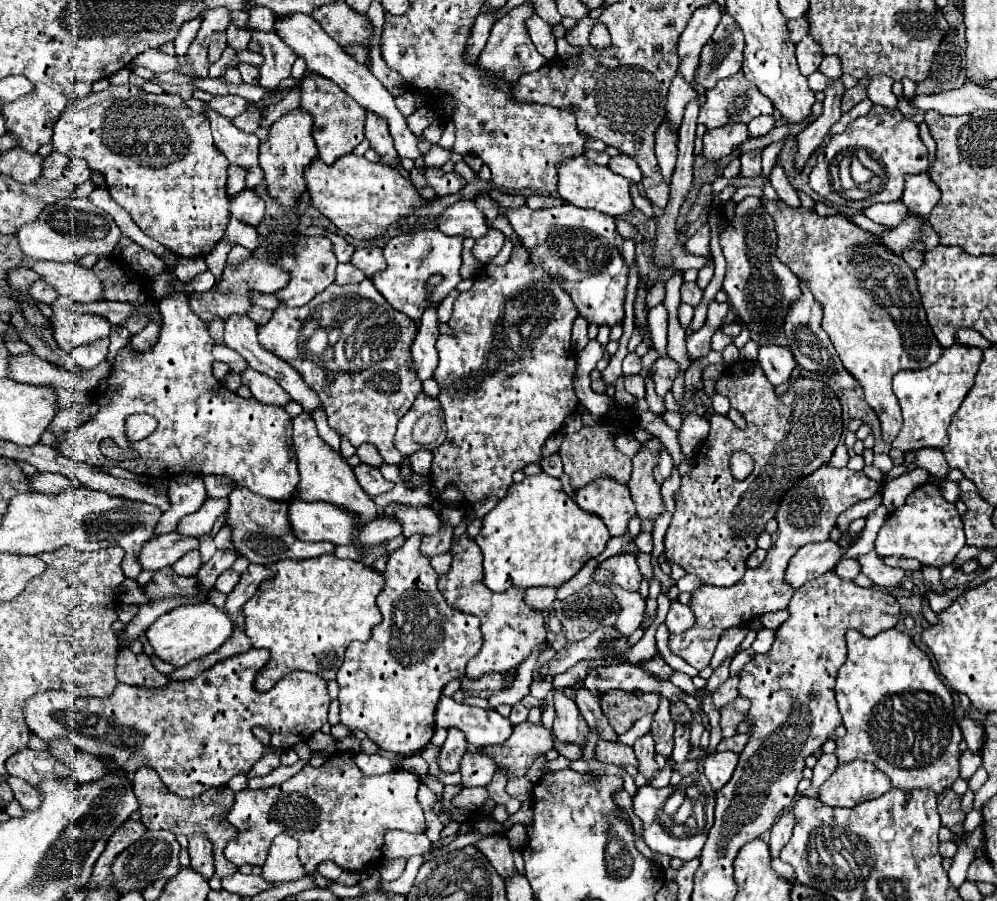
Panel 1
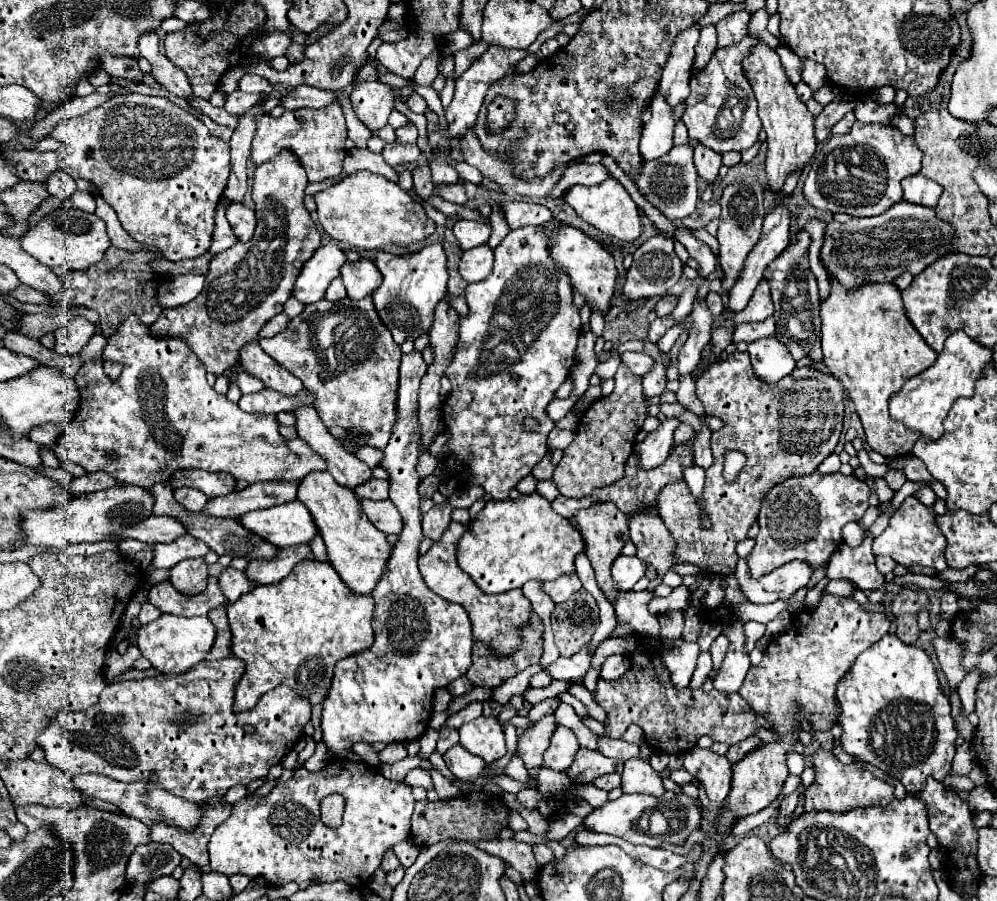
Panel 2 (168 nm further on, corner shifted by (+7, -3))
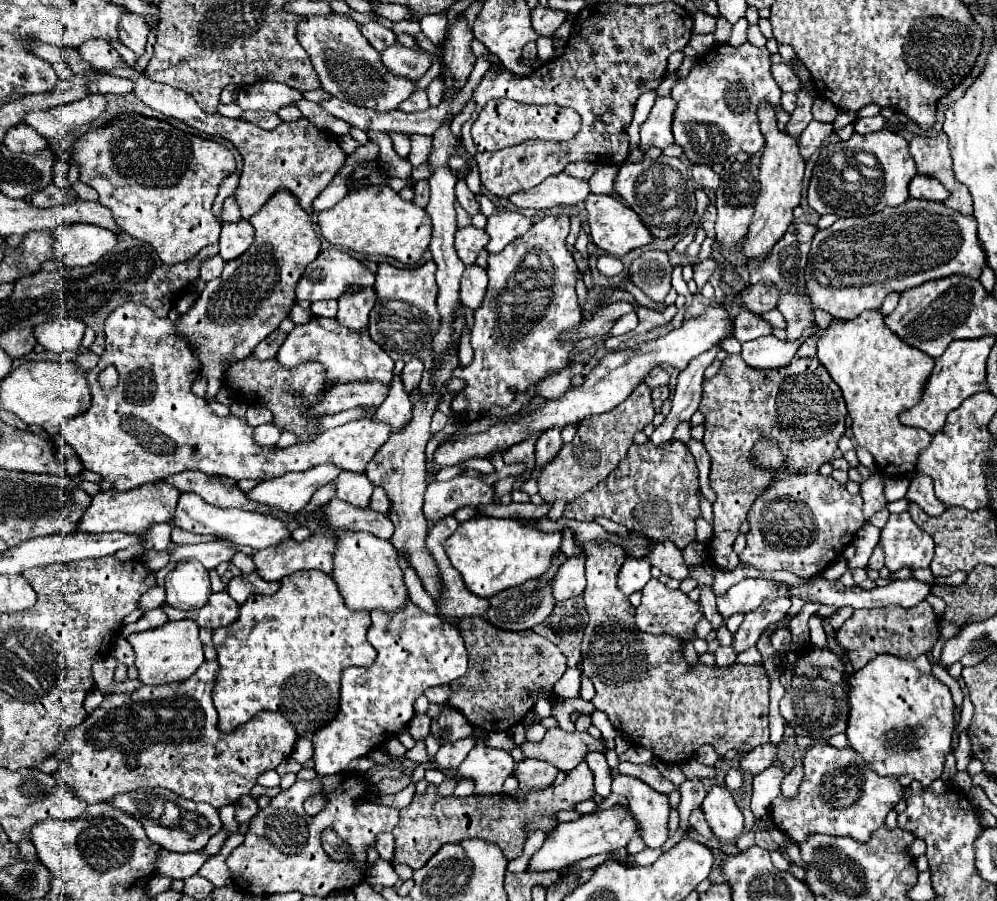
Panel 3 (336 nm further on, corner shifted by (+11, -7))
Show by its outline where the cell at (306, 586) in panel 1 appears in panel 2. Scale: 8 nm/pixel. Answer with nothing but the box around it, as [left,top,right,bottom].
[227,560,373,712]

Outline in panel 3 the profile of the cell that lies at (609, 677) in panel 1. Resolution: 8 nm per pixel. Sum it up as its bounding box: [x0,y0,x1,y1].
[696,745,719,766]

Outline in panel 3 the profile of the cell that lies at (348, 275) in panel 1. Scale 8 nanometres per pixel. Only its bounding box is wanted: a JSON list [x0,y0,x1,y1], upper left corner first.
[311,300,337,318]

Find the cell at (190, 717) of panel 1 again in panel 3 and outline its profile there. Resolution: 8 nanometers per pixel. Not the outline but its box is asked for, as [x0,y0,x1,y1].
[59,662,297,808]

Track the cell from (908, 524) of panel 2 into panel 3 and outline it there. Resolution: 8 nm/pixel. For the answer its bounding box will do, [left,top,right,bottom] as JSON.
[881,512,933,572]

